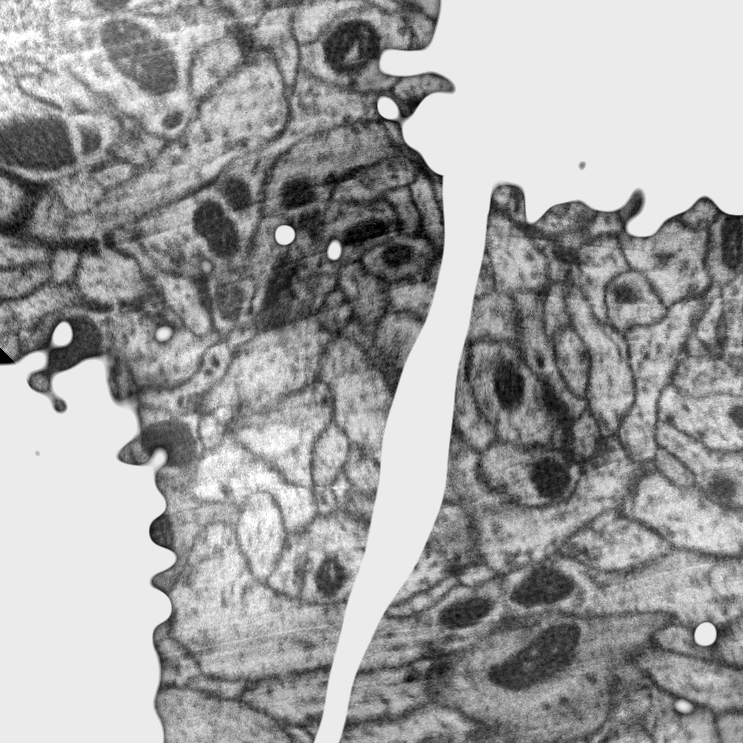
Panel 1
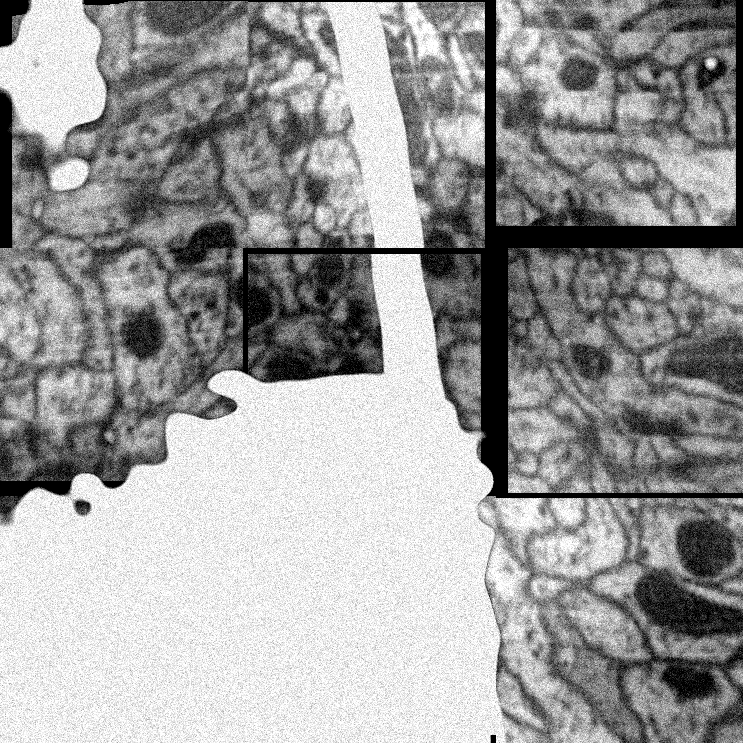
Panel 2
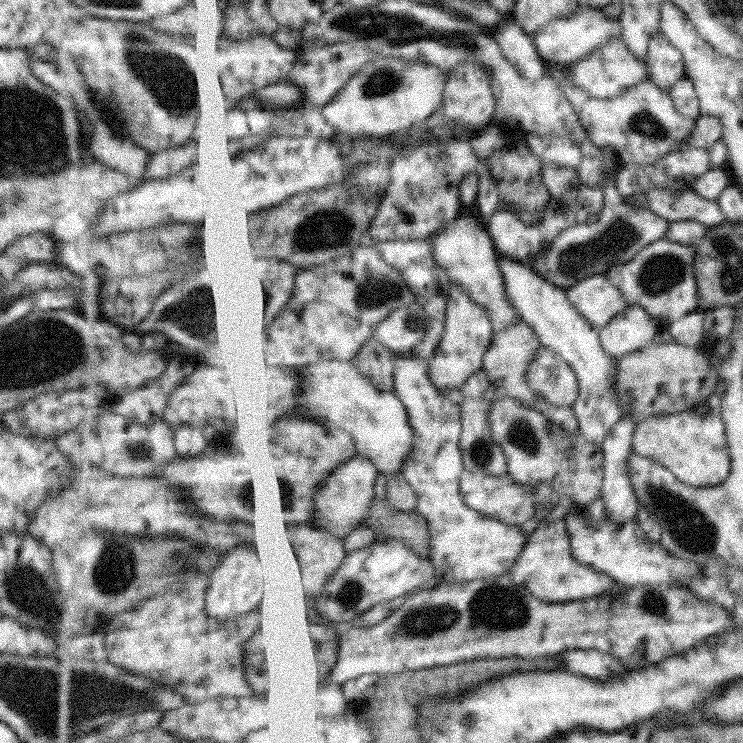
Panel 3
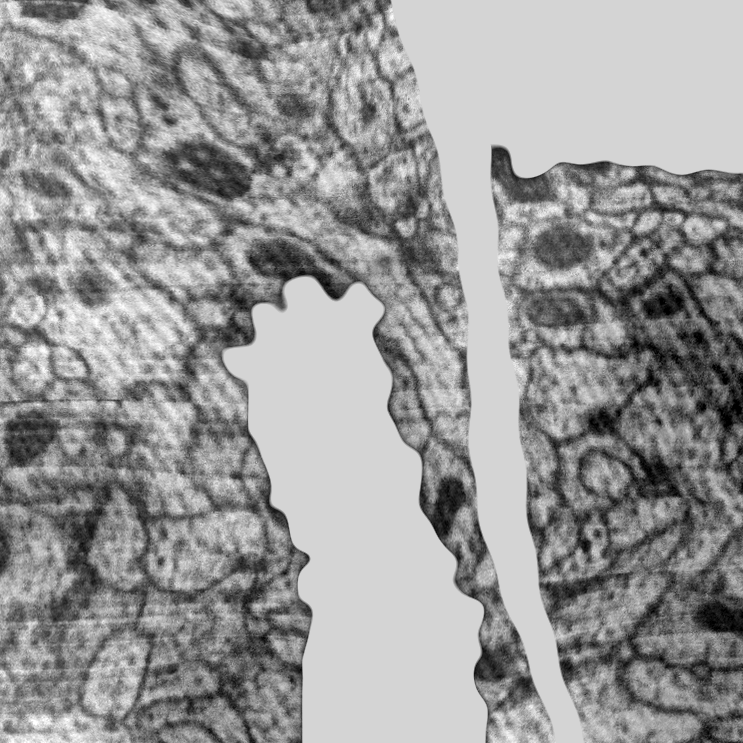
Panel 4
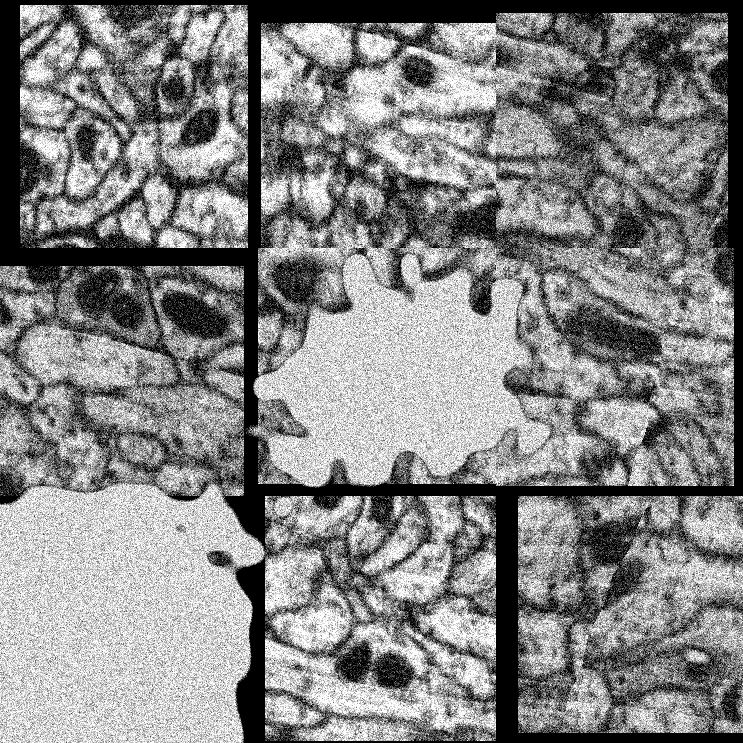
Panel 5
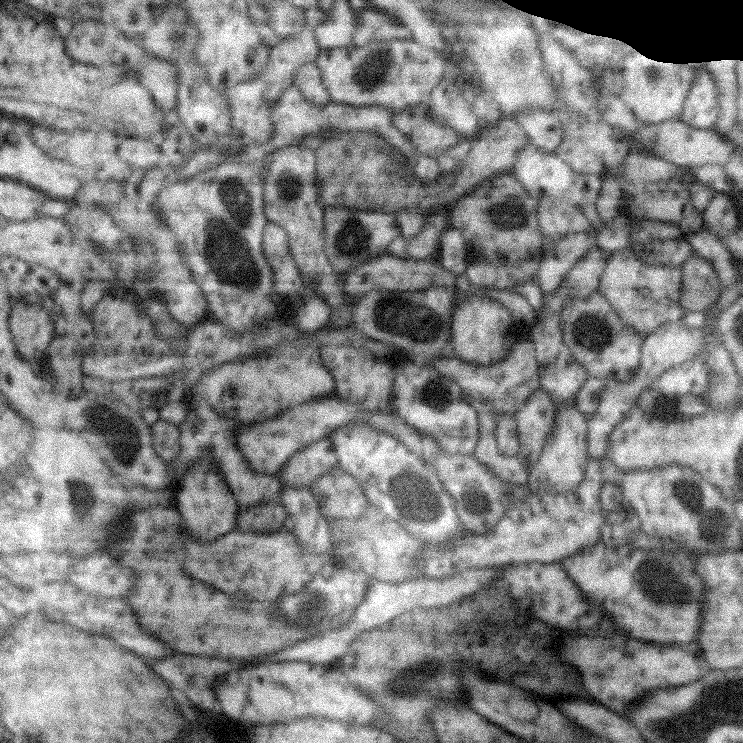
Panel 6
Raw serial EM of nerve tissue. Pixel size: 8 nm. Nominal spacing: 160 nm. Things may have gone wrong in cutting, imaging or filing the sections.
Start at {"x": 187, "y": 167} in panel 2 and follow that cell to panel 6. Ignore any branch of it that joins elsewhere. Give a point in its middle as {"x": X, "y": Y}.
{"x": 295, "y": 117}

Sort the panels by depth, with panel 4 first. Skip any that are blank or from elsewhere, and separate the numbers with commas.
4, 5, 3, 1, 6, 2

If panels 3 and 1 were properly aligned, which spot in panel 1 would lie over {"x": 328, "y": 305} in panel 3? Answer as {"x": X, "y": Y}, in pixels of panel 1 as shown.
{"x": 304, "y": 261}

